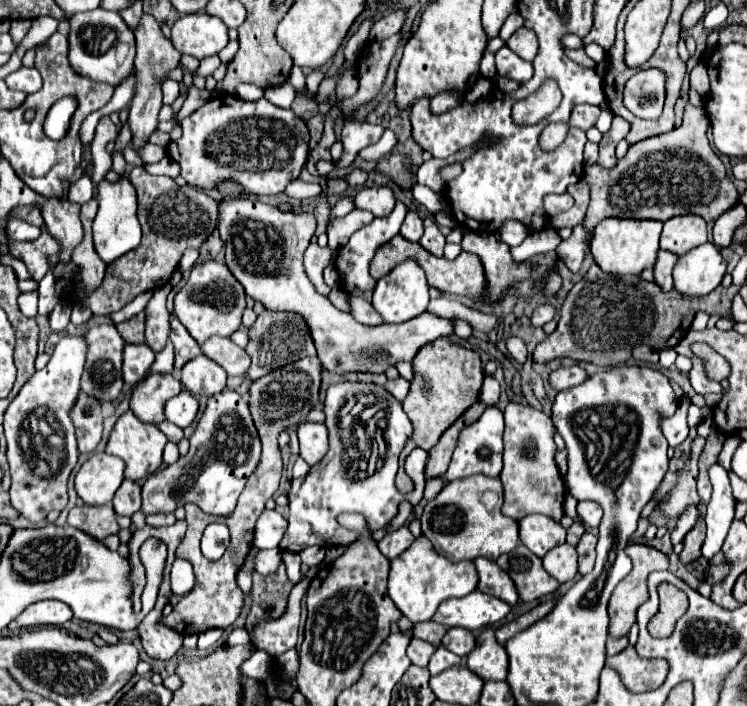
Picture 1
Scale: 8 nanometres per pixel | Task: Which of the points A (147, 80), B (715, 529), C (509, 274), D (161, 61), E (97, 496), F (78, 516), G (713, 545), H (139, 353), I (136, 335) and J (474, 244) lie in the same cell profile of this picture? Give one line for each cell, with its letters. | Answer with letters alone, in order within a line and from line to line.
A D
B G
C J
E
F
H
I

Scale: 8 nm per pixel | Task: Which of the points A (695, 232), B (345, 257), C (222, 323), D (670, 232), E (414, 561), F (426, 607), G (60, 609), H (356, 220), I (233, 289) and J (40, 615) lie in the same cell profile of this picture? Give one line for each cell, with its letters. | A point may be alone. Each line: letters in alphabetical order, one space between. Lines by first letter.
A D
B
C I
E F
G J
H

